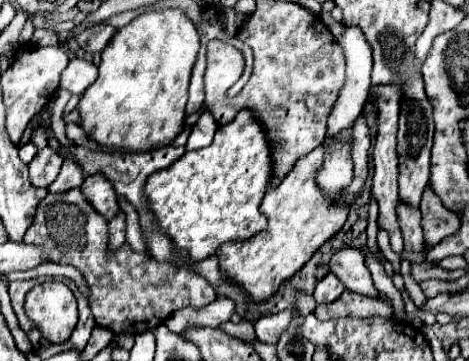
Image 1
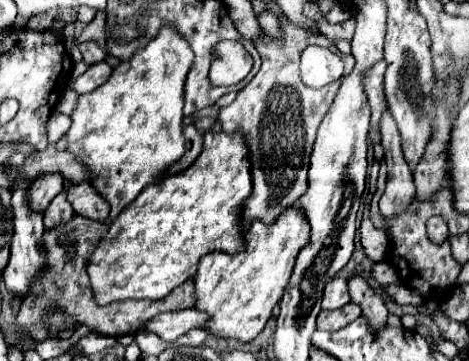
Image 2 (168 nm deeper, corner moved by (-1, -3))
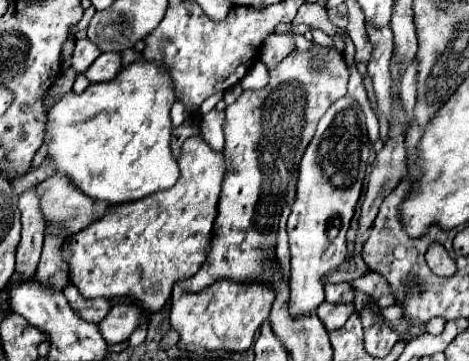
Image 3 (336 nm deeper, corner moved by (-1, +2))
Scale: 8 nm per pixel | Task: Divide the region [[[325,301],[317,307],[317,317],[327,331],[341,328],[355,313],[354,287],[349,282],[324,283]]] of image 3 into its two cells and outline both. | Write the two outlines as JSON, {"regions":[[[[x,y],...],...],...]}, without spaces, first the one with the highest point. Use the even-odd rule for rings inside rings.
{"regions":[[[[349,282],[324,283],[325,301],[330,304],[353,303],[354,287]]],[[[324,301],[317,307],[316,313],[327,331],[337,330],[355,313],[355,304],[330,304],[330,302]]]]}

